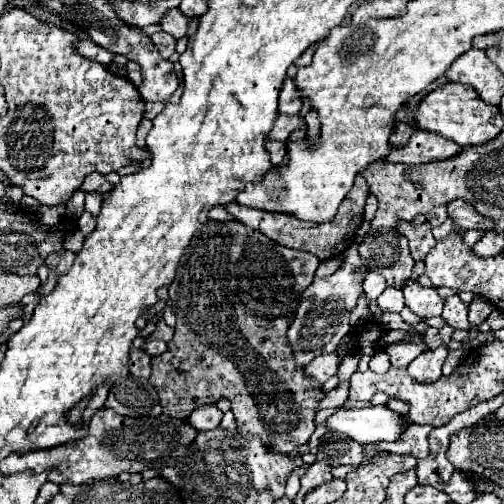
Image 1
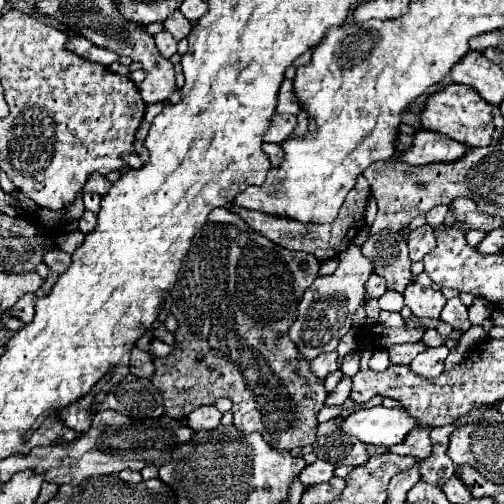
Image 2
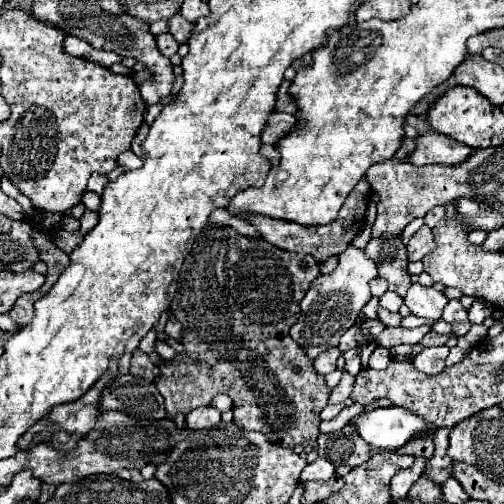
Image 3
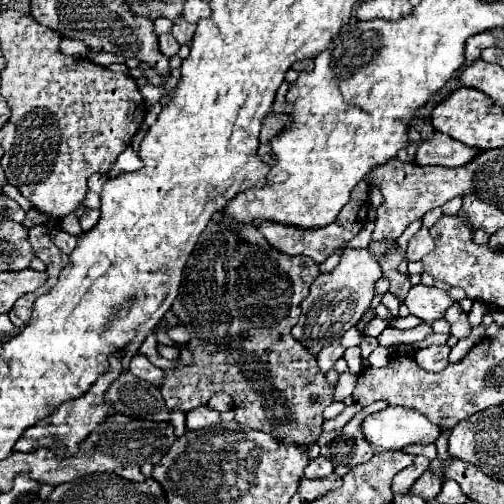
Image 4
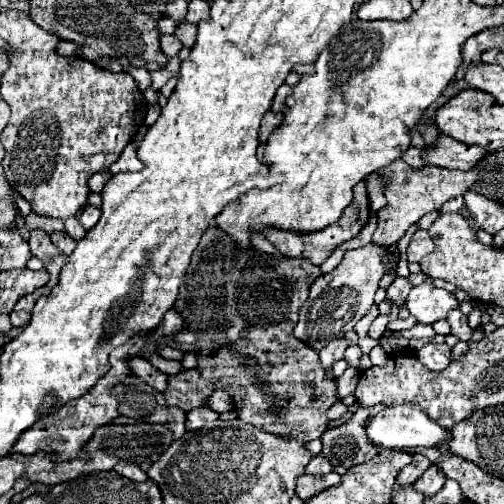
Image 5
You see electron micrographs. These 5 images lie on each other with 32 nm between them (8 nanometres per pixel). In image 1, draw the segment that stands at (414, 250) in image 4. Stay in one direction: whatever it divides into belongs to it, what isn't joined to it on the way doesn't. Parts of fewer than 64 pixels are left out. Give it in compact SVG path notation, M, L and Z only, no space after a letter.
M404 222L398 226L398 230L408 238L410 254L414 260L424 260L424 256L436 246L436 240L432 236L432 226L428 222L424 222L420 226Z

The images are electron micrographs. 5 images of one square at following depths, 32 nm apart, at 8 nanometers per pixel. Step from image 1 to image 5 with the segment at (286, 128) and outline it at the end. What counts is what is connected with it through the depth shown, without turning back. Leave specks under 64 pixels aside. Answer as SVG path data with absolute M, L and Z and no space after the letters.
M268 110L268 112L264 114L264 118L262 118L262 126L260 126L260 142L266 142L268 136L276 130L276 124L280 124L280 122L282 122L282 114Z

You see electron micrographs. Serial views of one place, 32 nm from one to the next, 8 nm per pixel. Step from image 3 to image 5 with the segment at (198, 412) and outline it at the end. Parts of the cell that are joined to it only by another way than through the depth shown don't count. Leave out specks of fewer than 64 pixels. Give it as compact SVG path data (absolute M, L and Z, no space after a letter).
M208 406L194 408L186 414L186 430L198 430L206 422L214 422L214 420L218 420L218 414L214 410L210 410Z

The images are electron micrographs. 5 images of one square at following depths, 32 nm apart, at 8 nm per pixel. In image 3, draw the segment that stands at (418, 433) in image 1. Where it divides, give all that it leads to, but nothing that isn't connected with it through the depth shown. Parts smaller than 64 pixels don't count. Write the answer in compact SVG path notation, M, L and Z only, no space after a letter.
M416 438L416 440L410 440L406 446L398 448L396 450L398 454L412 454L412 456L426 456L426 458L432 458L434 454L434 444L430 438L422 440L422 438Z

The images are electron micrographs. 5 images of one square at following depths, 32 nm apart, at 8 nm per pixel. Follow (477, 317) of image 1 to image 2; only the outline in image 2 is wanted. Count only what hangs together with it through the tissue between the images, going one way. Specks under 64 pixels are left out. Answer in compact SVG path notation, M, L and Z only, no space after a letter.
M474 298L472 306L468 308L470 322L472 322L472 324L482 324L486 318L490 318L492 310L494 310L494 306L492 306L488 300L484 300L484 298Z

